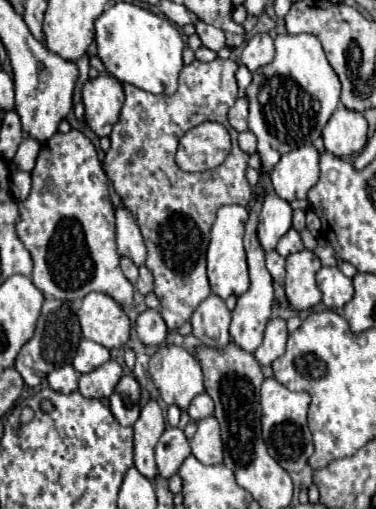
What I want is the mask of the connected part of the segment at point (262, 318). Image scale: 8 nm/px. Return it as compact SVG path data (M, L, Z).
M261 199L255 201L255 205L251 205L251 213L249 213L249 221L245 227L245 251L247 251L247 263L249 263L249 277L251 277L251 287L247 293L243 293L237 299L237 307L233 309L233 321L229 327L231 339L243 347L245 351L255 353L255 349L261 345L263 341L263 331L267 321L271 319L271 309L273 309L273 279L265 267L265 253L259 247L257 239L255 239L255 227L257 227L257 217L259 217L259 207L261 207Z

